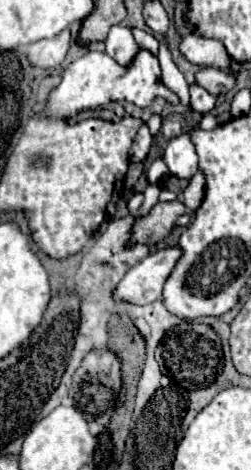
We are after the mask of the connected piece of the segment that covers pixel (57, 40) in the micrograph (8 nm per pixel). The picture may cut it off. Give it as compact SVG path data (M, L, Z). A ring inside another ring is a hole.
M63 30L55 38L29 44L25 48L25 56L27 56L29 64L35 68L43 68L43 70L55 68L65 60L65 54L69 50L69 40L71 40L69 30Z

